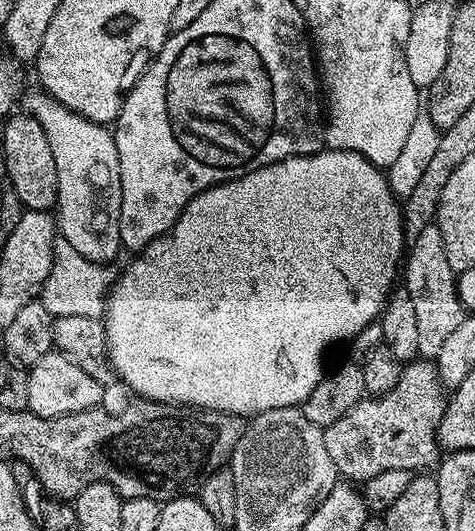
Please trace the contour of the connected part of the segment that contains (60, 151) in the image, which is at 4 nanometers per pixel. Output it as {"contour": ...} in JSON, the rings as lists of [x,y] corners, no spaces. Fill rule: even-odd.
{"contour":[[[43,90],[29,91],[23,97],[22,108],[46,130],[46,142],[54,154],[58,170],[58,198],[54,219],[63,243],[74,246],[82,258],[107,265],[119,252],[120,215],[122,214],[122,182],[118,170],[116,137],[103,124],[96,124],[72,112],[62,102]]]}

